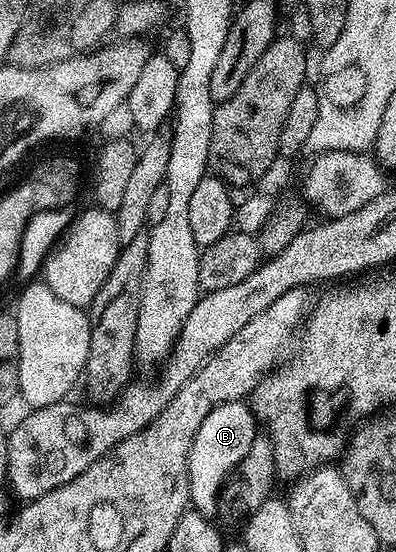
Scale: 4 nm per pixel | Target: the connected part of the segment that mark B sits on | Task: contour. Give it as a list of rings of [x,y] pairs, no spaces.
[[[244,400],[224,402],[207,413],[206,420],[199,425],[188,457],[189,498],[192,510],[212,520],[218,516],[221,487],[244,454],[251,449],[251,444],[258,434],[259,421],[252,406]]]

